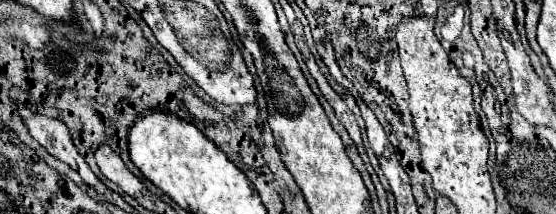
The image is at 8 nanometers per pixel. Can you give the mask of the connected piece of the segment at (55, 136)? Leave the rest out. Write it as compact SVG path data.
M18 104L18 112L24 118L24 122L30 130L30 136L34 140L38 140L52 156L66 162L72 170L76 170L80 174L80 178L84 180L84 184L94 188L98 194L108 192L108 188L96 178L96 174L90 170L90 166L78 154L76 146L72 144L68 128L60 120L54 120L54 118L48 118L42 114L34 114L26 108L26 104Z

